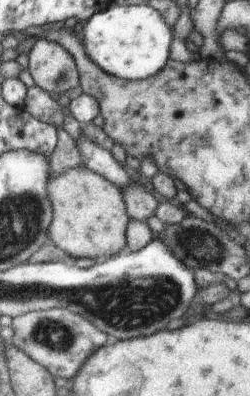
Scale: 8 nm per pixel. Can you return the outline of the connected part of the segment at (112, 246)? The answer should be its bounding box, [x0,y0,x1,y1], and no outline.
[48,167,130,262]

